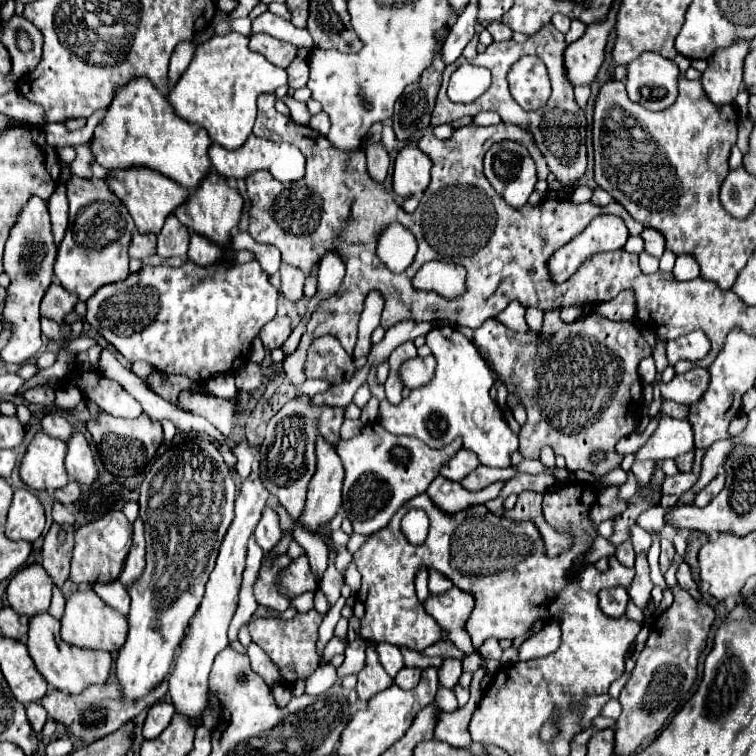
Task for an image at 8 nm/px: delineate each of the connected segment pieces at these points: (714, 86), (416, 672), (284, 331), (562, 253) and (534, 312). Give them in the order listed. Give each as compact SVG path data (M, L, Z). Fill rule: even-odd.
M739 39L731 43L731 47L715 51L711 61L707 61L709 67L705 69L701 81L703 89L715 105L733 103L737 97L743 83L743 59L749 53L749 43L751 41L747 39Z
M403 667L403 669L397 673L395 683L397 683L401 689L413 689L413 687L417 687L419 677L421 677L421 669L417 669L417 667Z
M277 315L275 319L271 319L271 323L267 323L263 329L261 329L261 339L263 339L263 345L267 349L275 349L275 347L281 347L285 343L285 339L289 337L291 333L291 327L289 327L289 317L281 317Z
M599 215L595 217L585 231L575 237L571 243L555 251L549 263L549 271L555 283L567 281L577 267L591 255L601 251L617 251L623 249L629 231L621 217L615 215Z
M527 307L527 311L525 311L525 321L527 321L529 329L539 331L539 329L541 329L541 321L543 321L543 311L539 311L537 307Z

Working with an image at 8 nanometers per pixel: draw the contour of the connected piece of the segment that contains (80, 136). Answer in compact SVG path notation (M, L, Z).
M107 109L95 111L95 115L91 115L87 119L87 125L81 131L67 131L65 123L47 123L45 131L47 131L47 143L51 143L51 147L67 147L67 145L81 145L87 143L97 127L97 123L103 119L103 115L107 113Z

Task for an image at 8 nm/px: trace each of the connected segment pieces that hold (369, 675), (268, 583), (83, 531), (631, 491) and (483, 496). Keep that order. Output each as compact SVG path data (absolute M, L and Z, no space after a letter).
M375 645L367 647L367 659L365 659L365 667L357 673L357 695L361 701L369 701L373 695L377 695L379 691L391 687L393 679L385 673L385 669L381 667L377 653L375 653Z
M279 555L271 563L261 563L259 577L253 585L253 595L255 595L257 605L275 609L275 611L285 611L289 607L289 599L283 597L277 587L277 573L285 569L289 563L291 563L289 555Z
M109 511L107 515L85 523L75 529L75 547L71 557L71 581L79 583L111 583L119 579L127 553L132 546L132 525L121 511Z
M629 473L629 481L625 485L621 485L619 491L617 491L617 499L621 497L621 501L627 501L627 499L631 499L635 495L635 491L637 491L637 483L635 483L633 473Z
M439 475L431 481L427 495L431 497L431 501L437 509L453 515L453 513L459 513L459 511L469 509L473 505L485 505L487 501L497 499L501 487L503 487L503 483L493 483L491 487L485 487L483 491L477 491L477 493L469 491L467 493L459 483L447 481Z

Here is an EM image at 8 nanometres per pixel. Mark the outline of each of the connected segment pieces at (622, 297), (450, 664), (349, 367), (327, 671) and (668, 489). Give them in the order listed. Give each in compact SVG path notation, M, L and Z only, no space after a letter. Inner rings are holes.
M621 291L615 299L595 307L595 313L611 321L631 321L635 317L635 295L631 295L631 291Z
M445 659L443 667L439 669L439 683L443 687L455 687L461 677L461 661L459 659Z
M323 335L313 339L307 351L305 375L307 379L323 379L331 385L341 385L349 381L359 369L353 363L353 357L341 347L333 335Z
M331 664L320 665L306 680L305 693L319 696L338 681L337 670Z
M677 473L673 477L665 477L663 481L663 493L665 495L683 495L695 485L697 475L693 473Z

